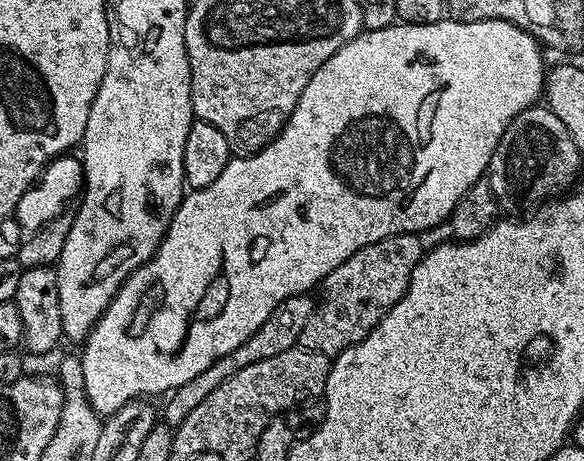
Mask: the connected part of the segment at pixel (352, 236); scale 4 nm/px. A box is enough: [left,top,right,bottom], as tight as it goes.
[80,18,547,417]

